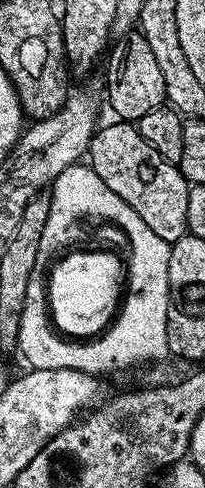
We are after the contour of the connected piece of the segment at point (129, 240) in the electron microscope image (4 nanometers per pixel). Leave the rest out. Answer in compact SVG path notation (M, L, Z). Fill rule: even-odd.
M84 162L73 163L51 185L51 217L47 217L47 225L43 228L43 237L39 241L39 257L35 261L35 269L31 273L31 281L27 285L27 301L21 314L21 328L17 338L19 351L25 354L28 366L33 369L75 369L88 375L105 377L108 371L121 371L124 367L133 367L136 363L145 363L148 359L161 359L169 355L167 345L167 317L169 316L169 249L171 244L163 241L119 197L119 193L111 193L107 185L95 173L92 167ZM117 247L121 247L121 259L129 259L129 263L119 263L123 269L121 277L121 304L113 315L113 320L98 335L64 335L59 328L53 327L55 319L52 314L39 319L39 309L47 309L53 313L53 279L57 269L75 255L107 255L117 261Z

